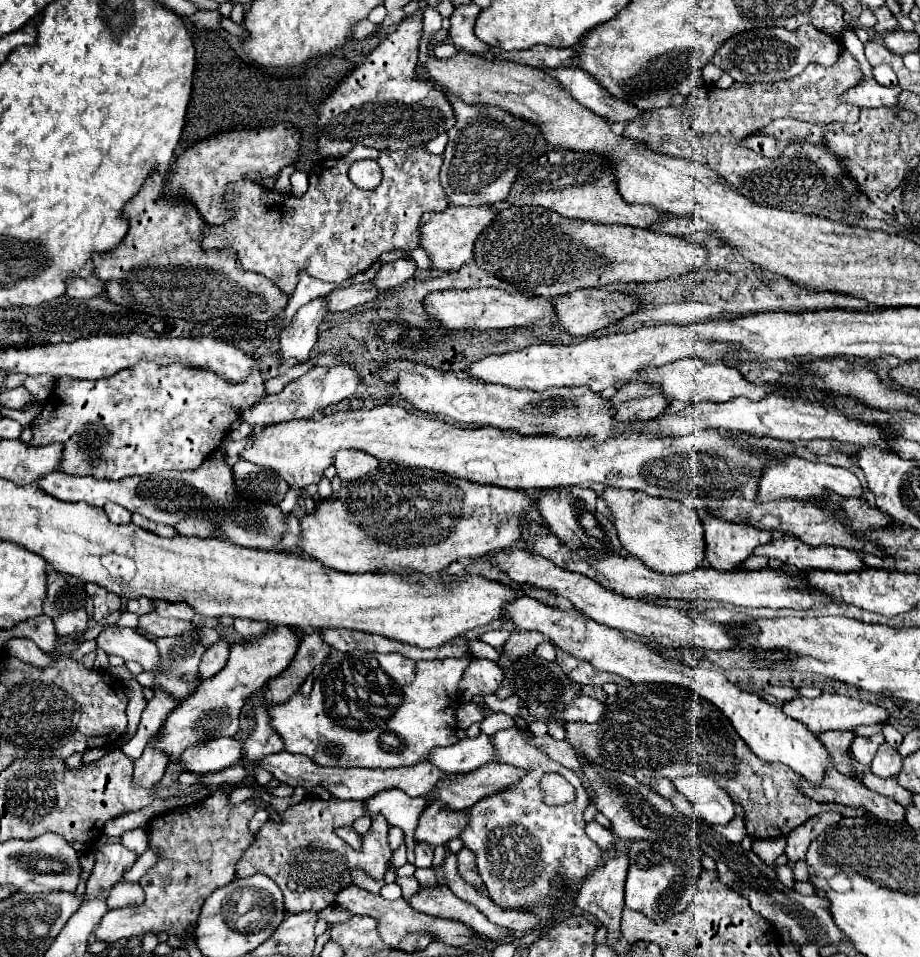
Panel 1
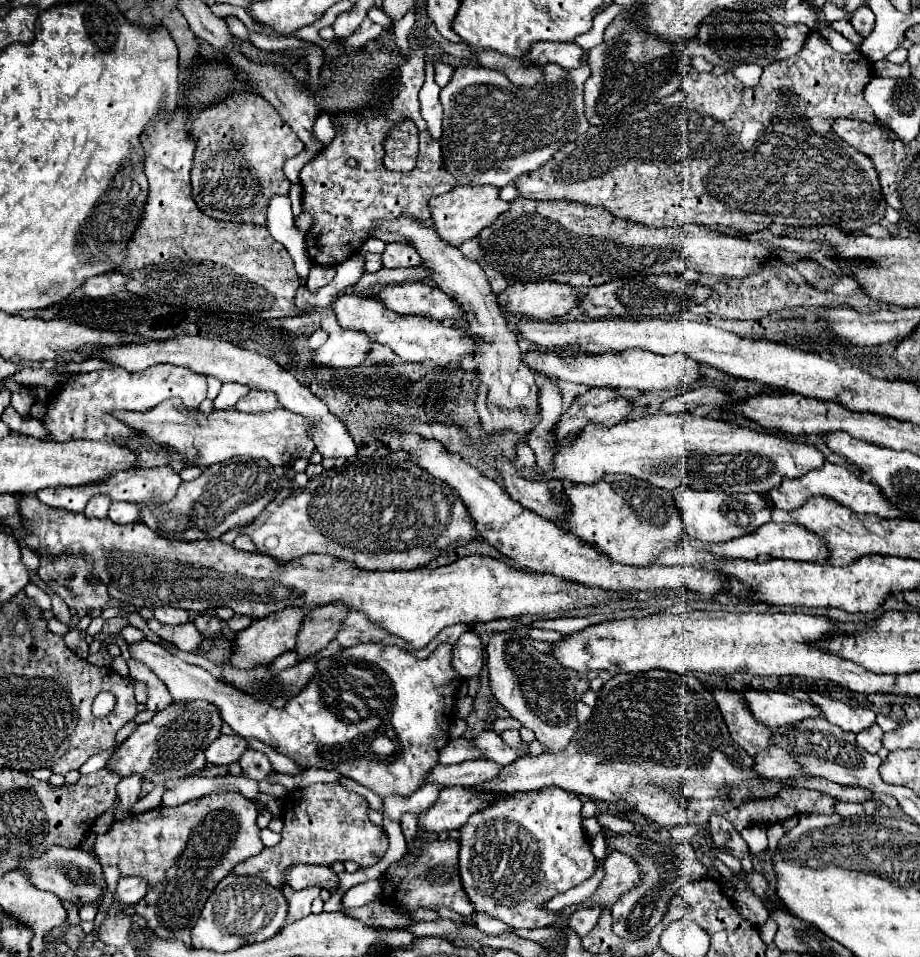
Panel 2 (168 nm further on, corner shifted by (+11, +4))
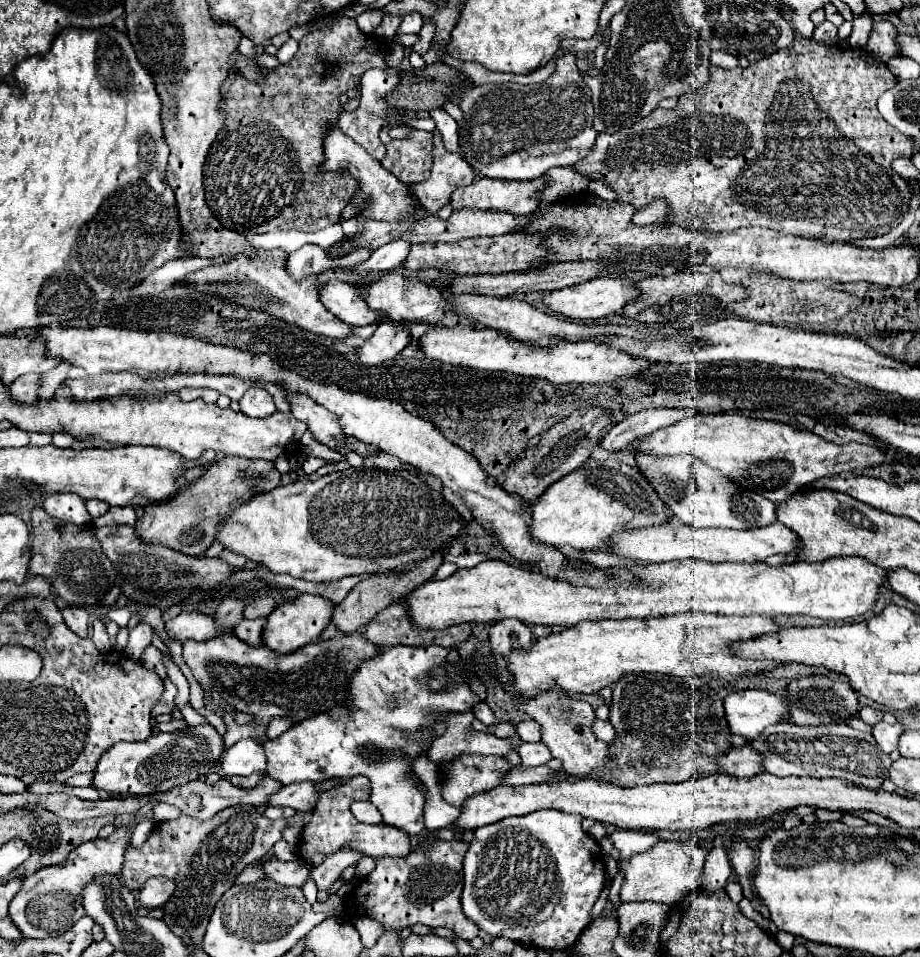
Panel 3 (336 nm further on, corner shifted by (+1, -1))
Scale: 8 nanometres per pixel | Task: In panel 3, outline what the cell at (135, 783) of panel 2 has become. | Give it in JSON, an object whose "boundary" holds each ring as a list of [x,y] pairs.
{"boundary":[[[121,827],[117,829],[111,839],[95,839],[87,841],[85,845],[77,847],[73,853],[69,853],[67,861],[61,865],[53,865],[49,869],[41,869],[29,877],[25,877],[21,891],[11,901],[11,919],[21,929],[25,937],[55,937],[63,933],[63,919],[81,919],[85,915],[83,909],[83,889],[87,883],[91,883],[95,877],[103,873],[115,873],[123,867],[123,855],[125,847],[129,843],[129,829]]]}

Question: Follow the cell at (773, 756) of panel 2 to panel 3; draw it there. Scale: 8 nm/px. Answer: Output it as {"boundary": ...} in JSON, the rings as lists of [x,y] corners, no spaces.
{"boundary":[[[749,745],[729,749],[729,753],[723,753],[717,763],[723,773],[733,777],[753,777],[753,773],[761,773],[761,755]]]}

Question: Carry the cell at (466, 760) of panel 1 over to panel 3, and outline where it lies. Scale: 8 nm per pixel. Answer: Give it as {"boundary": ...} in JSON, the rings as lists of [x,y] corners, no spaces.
{"boundary":[[[541,741],[539,743],[521,743],[519,755],[523,759],[523,765],[527,765],[527,767],[545,765],[551,759],[551,751]]]}

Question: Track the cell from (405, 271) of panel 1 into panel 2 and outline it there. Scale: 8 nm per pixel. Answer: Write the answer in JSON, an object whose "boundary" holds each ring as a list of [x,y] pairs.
{"boundary":[[[387,244],[383,252],[383,268],[411,268],[419,266],[421,258],[415,248],[407,244]]]}

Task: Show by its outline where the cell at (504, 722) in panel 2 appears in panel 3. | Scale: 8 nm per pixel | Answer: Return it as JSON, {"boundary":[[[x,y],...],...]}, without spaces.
{"boundary":[[[521,721],[517,725],[517,733],[523,741],[539,741],[541,739],[541,729],[535,721]]]}

